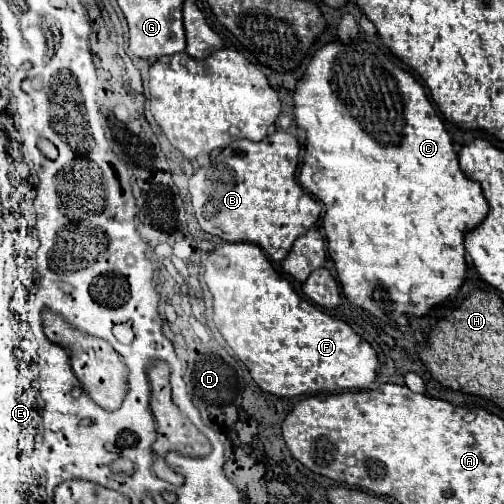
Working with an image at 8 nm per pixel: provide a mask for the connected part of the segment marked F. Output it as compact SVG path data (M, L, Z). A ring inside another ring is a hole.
M239 242L239 244L223 244L223 246L219 246L217 250L213 250L213 252L209 254L209 258L207 258L207 262L205 262L205 282L207 282L207 286L209 286L211 294L213 294L213 300L215 300L215 302L213 302L213 308L215 308L215 312L213 312L213 320L215 320L217 330L221 332L221 336L225 338L225 342L231 346L231 350L233 350L233 352L235 352L235 354L241 358L241 362L243 362L247 368L249 368L249 372L251 372L253 380L259 384L259 388L261 388L261 390L271 392L271 394L275 394L275 396L293 398L293 396L317 394L317 392L365 390L365 388L369 388L369 386L375 382L375 378L377 378L379 358L377 358L377 354L375 354L373 346L371 346L367 340L363 340L359 334L355 334L347 322L343 322L343 320L339 320L339 318L333 318L333 316L325 314L323 310L319 310L317 306L313 306L309 300L301 298L301 296L299 296L299 294L293 290L293 284L291 284L291 282L289 282L289 280L287 280L283 274L279 274L279 272L277 272L277 270L271 266L271 262L267 260L265 252L263 252L259 246L249 244L249 242Z

